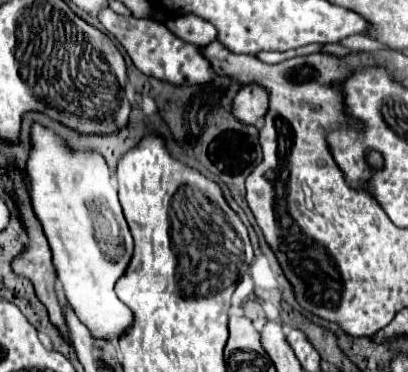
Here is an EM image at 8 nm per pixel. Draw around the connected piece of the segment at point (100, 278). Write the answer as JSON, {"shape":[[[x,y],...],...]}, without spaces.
{"shape":[[[33,126],[31,140],[33,148],[27,160],[27,172],[31,178],[31,206],[49,240],[57,278],[63,286],[67,304],[73,308],[77,318],[85,322],[93,338],[115,342],[123,338],[133,324],[133,312],[115,294],[115,282],[125,274],[133,256],[133,238],[125,222],[111,172],[99,154],[71,152],[51,130],[43,126]]]}

